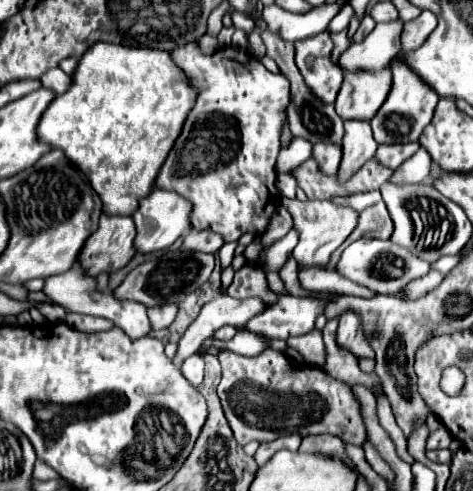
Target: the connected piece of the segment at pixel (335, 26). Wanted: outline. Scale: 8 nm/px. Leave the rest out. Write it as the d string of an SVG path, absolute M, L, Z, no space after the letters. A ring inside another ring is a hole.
M345 3L340 13L338 13L329 23L328 31L329 29L331 33L342 31L349 25L352 15L354 15L353 8L348 3Z

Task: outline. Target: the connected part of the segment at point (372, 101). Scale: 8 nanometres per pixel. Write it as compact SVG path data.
M392 69L378 73L346 73L340 93L336 97L336 113L342 119L370 121L388 97L392 85Z

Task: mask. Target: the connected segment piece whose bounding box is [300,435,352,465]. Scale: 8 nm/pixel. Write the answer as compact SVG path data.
M312 435L312 437L304 437L302 445L300 445L302 453L328 453L328 455L336 455L342 461L348 461L352 465L352 461L348 459L346 451L344 451L344 441L334 437L334 435Z

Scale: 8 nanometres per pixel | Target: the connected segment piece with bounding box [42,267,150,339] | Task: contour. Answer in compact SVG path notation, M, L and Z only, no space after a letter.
M72 267L66 273L60 273L60 275L54 275L54 277L46 277L42 293L46 295L46 299L50 303L56 303L56 305L64 307L66 311L84 313L84 315L96 315L96 317L104 317L104 319L114 321L116 327L120 327L124 333L128 333L134 339L144 337L144 335L150 333L150 321L148 321L148 315L146 315L146 307L142 303L122 301L122 299L116 299L112 293L98 291L96 289L96 277L86 275L82 267Z

